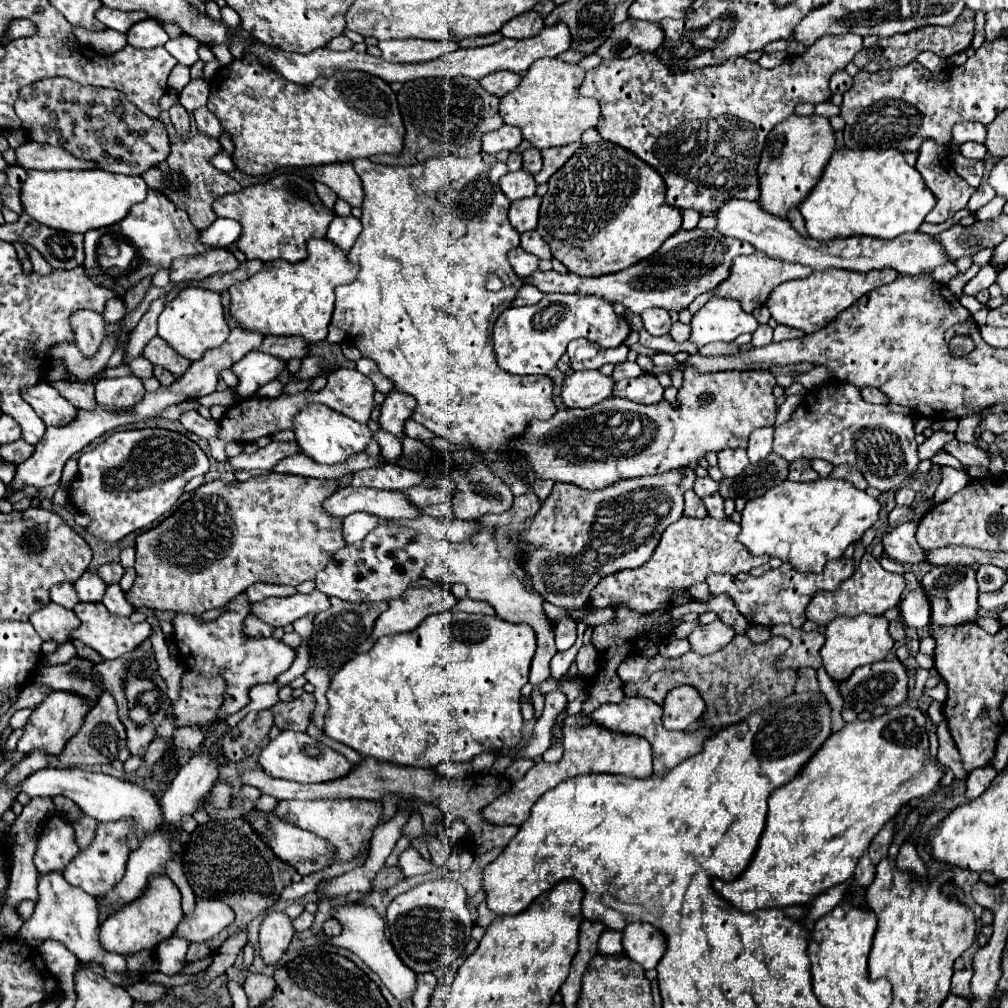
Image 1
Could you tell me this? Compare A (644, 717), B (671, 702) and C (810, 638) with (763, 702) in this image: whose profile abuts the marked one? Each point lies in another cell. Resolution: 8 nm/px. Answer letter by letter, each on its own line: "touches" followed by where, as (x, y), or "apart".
A: touches (645, 697)
B: touches (696, 690)
C: touches (782, 653)

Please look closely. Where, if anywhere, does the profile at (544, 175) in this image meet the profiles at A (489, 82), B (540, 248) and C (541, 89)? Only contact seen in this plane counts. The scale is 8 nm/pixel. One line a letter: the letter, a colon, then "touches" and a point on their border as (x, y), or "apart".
A: apart
B: apart
C: touches (560, 145)

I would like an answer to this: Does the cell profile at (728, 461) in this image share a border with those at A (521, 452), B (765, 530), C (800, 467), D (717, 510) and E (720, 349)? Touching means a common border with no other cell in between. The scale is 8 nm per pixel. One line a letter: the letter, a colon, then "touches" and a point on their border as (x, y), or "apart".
A: touches (732, 447)
B: apart
C: apart
D: apart
E: apart

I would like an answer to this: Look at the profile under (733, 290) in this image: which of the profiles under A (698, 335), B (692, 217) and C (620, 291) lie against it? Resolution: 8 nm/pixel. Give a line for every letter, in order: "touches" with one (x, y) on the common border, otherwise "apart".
A: touches (725, 298)
B: apart
C: touches (724, 279)

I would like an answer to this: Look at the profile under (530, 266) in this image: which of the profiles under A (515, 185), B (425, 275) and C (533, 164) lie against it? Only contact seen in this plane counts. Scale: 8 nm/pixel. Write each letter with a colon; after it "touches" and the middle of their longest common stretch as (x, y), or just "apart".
A: apart
B: touches (511, 264)
C: apart

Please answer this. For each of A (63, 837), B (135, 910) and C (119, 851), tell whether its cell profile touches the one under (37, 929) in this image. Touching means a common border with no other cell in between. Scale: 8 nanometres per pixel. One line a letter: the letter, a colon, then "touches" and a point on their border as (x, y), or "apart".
A: touches (50, 871)
B: touches (103, 947)
C: touches (76, 885)

